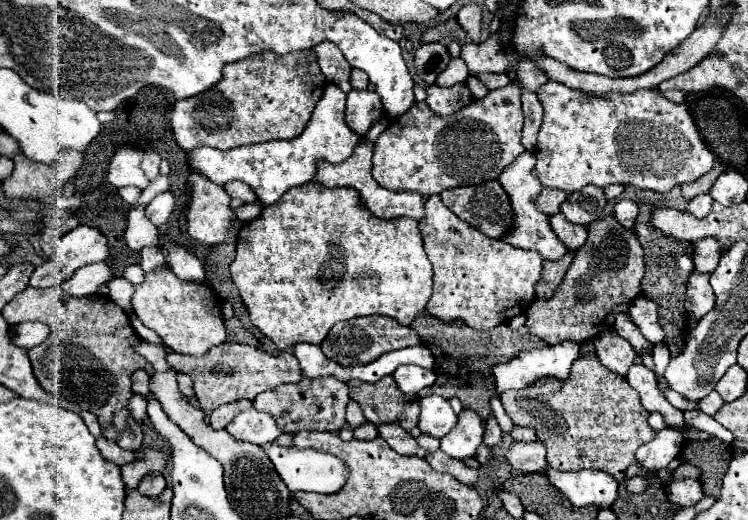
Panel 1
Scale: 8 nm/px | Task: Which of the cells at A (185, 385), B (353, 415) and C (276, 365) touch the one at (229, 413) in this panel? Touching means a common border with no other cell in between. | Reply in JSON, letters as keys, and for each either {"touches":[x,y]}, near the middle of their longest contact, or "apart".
{"A":"apart","B":"apart","C":{"touches":[230,402]}}

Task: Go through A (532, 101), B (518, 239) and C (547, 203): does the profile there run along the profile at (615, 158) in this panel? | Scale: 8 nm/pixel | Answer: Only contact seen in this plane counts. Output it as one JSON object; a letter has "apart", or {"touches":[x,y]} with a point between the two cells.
{"A":{"touches":[542,120]},"B":{"touches":[535,158]},"C":{"touches":[556,188]}}

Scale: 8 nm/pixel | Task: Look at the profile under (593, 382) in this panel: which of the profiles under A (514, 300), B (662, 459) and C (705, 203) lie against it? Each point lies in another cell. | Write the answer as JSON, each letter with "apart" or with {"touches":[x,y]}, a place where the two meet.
{"A":"apart","B":{"touches":[642,444]},"C":"apart"}

